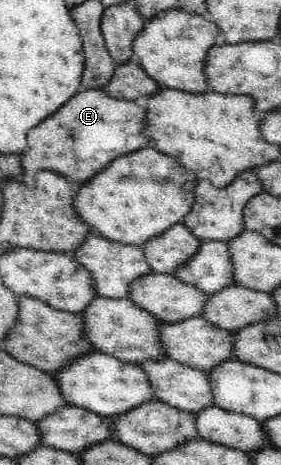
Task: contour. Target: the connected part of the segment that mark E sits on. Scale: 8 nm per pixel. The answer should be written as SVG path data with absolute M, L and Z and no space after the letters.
M100 89L78 91L68 104L62 104L58 112L42 120L32 132L28 132L28 152L21 155L20 182L28 186L35 184L35 176L40 171L54 171L76 186L91 179L99 170L106 168L108 164L120 155L137 151L150 146L149 138L145 135L146 111L143 103L117 99Z

